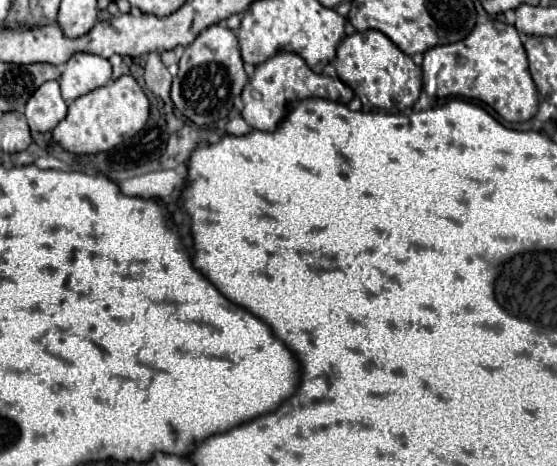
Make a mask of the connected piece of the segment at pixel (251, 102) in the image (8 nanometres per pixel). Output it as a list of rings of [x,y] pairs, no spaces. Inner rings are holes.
[[[282,51],[282,53],[276,53],[274,57],[270,57],[268,61],[256,65],[254,77],[246,83],[246,87],[242,91],[242,101],[244,101],[242,117],[252,129],[272,131],[272,129],[276,129],[276,125],[286,115],[286,105],[290,101],[308,99],[308,97],[322,97],[322,99],[338,101],[338,91],[336,91],[330,77],[314,73],[304,63],[304,59],[300,55]]]

